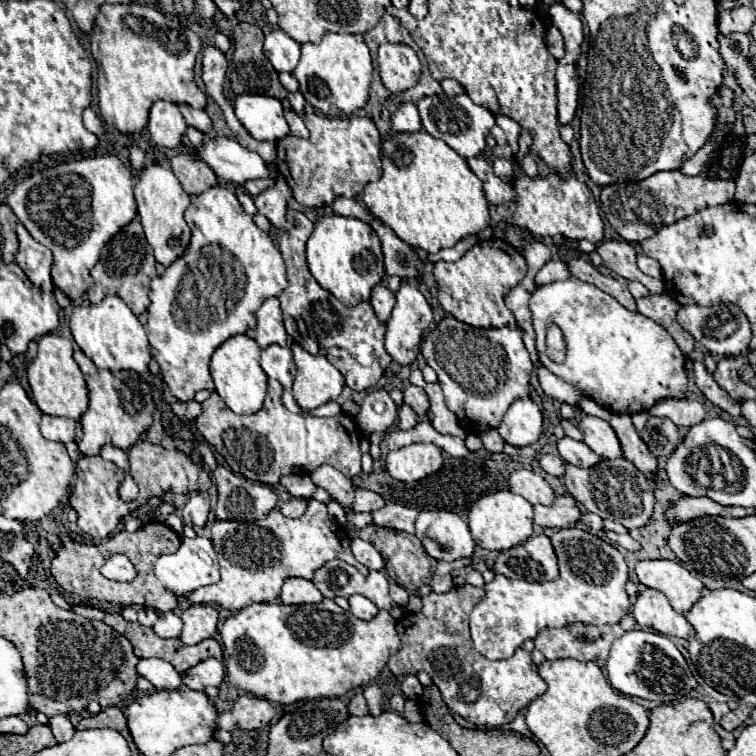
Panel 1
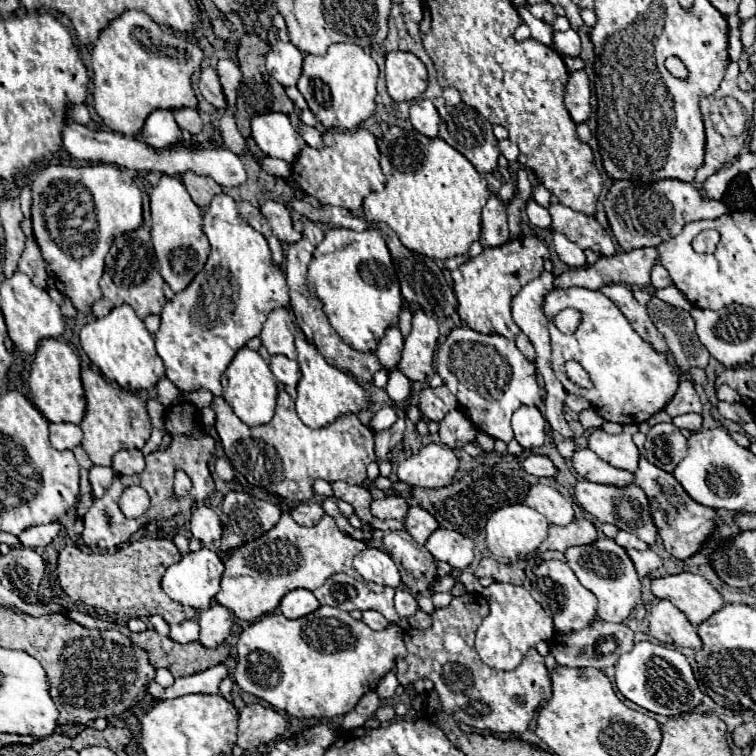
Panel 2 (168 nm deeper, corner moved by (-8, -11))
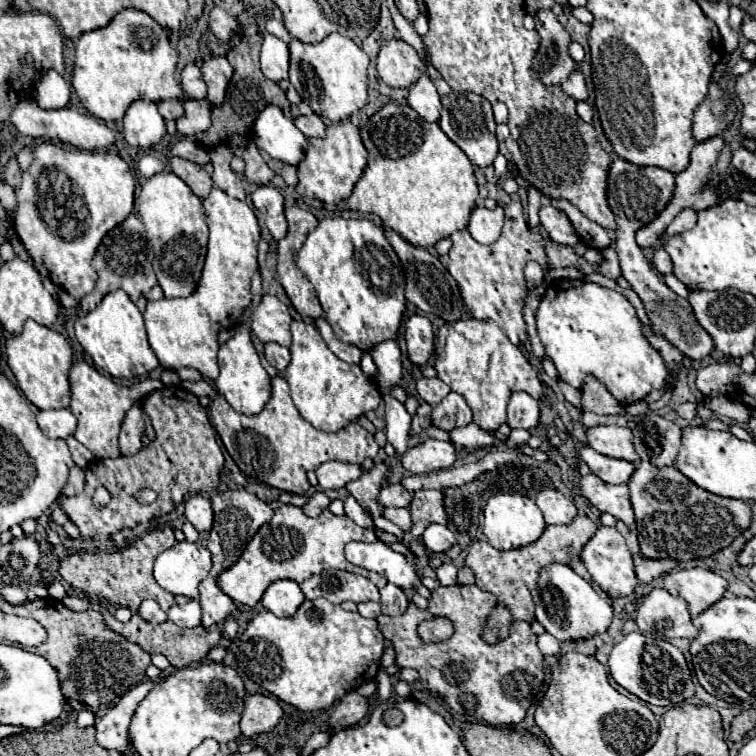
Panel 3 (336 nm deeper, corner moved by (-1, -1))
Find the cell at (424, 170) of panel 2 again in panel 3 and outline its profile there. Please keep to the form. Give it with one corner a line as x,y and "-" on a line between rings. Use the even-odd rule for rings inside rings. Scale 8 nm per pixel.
388,103
366,121
366,125
360,129
360,135
368,151
368,163
346,201
350,211
378,215
404,241
418,247
436,245
440,239
450,237
454,231
460,231
468,225
478,197
474,167
468,157
464,157
464,153
460,153
460,149
456,149
456,145
452,145
444,133
440,133
440,125
424,121
410,105

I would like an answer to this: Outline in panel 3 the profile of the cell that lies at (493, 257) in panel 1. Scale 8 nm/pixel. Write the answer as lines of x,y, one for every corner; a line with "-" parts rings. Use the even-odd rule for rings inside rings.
514,201
504,207
504,227
500,237
492,245
480,245
472,239
468,229
456,231
450,247
450,259
448,259
448,271
458,281
462,299
466,309
472,313
474,319
492,319
498,323
498,327
508,335
508,339
514,345
522,345
526,341
526,321
522,315
524,309
524,293
526,281
524,281
524,267
528,261
540,263
544,269
544,275
548,273
548,257
544,253
544,241
542,235
532,231
526,223
524,209
520,201

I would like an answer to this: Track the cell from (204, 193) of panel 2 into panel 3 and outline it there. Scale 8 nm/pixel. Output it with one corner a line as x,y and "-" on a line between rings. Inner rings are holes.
172,157
170,159
170,169
172,173
176,173
200,199
208,197
210,189
212,189
212,179
210,175
204,171
202,165
196,165
192,161
180,159
180,157

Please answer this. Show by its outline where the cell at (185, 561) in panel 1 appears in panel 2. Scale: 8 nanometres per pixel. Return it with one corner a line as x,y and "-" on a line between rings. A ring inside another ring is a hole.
201,549
197,553
187,553
183,555
183,559
175,565
171,565
165,575
163,575
163,591
177,603
181,605
189,605
193,609
207,609
211,607
213,597
217,595
217,591
221,589
221,575
223,575
223,561
221,557
211,551
211,549

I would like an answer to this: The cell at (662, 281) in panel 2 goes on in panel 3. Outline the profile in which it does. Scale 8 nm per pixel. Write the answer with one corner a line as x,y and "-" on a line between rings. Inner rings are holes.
658,247
658,249
656,249
656,253
654,253
654,267
656,267
658,273
662,273
662,275
666,275
666,273
672,271
672,259
668,257
668,253
666,253
664,247

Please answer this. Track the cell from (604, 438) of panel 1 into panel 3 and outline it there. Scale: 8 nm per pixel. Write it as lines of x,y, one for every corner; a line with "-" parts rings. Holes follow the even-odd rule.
592,427
586,431
588,435
588,445
606,455
606,457
614,457
614,459
626,459
632,463
640,463
640,457
634,451
632,445
632,431
628,427

